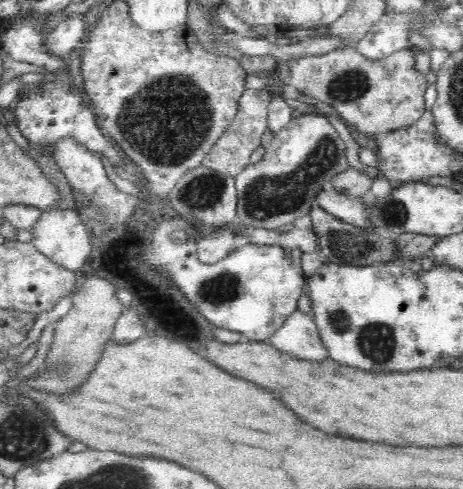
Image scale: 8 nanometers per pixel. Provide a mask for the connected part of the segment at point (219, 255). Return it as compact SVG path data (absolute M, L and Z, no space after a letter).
M218 228L206 236L200 235L197 239L197 255L200 262L212 264L225 258L226 254L248 244L247 234L236 234L226 228Z

